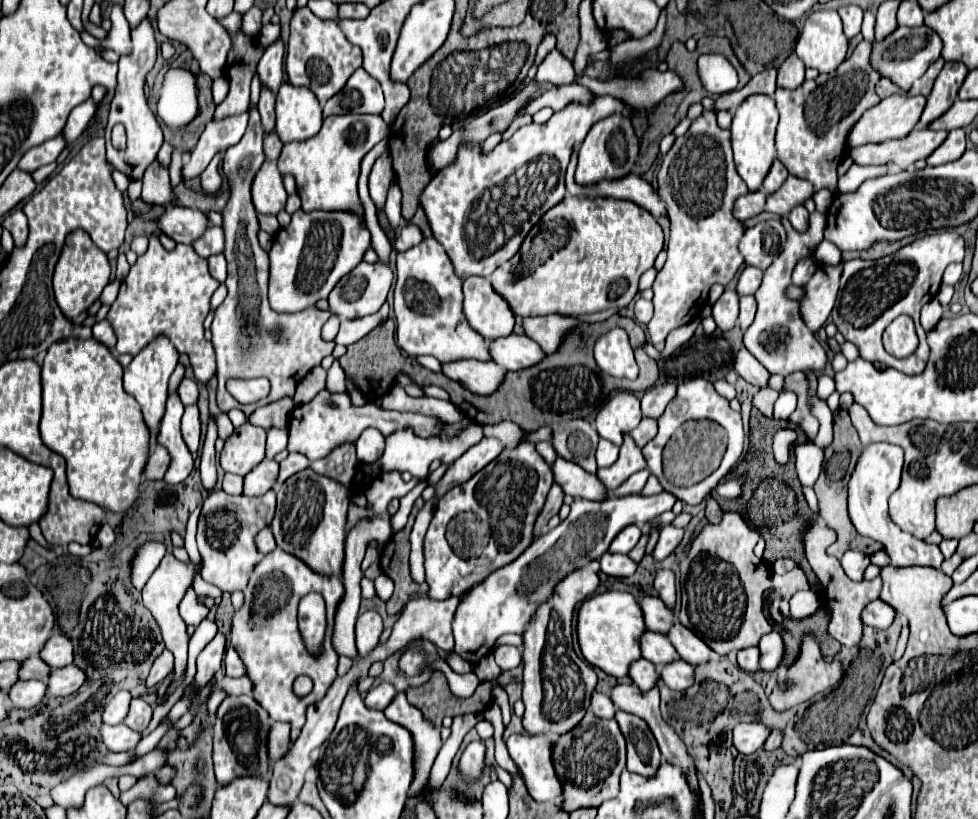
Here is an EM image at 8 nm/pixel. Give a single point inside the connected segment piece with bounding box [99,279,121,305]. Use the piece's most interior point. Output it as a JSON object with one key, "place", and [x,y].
{"place":[110,292]}

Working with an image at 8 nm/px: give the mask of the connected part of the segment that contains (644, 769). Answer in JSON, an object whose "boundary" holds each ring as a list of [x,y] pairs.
{"boundary":[[[617,710],[615,720],[627,740],[627,770],[635,774],[655,774],[661,762],[659,746],[647,722],[635,714]]]}

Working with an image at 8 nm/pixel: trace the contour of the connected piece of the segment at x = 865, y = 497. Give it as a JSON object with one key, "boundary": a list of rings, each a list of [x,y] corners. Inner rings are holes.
{"boundary":[[[885,442],[867,446],[857,462],[855,472],[851,474],[851,480],[849,480],[851,522],[861,536],[867,536],[867,538],[873,538],[873,540],[885,544],[885,550],[891,558],[891,566],[895,566],[895,568],[907,568],[907,566],[939,568],[943,562],[943,554],[941,554],[939,546],[927,544],[927,542],[903,532],[899,526],[895,526],[891,522],[891,518],[887,514],[887,502],[889,502],[889,496],[901,484],[901,472],[903,472],[903,448],[897,448],[897,446],[885,444]]]}

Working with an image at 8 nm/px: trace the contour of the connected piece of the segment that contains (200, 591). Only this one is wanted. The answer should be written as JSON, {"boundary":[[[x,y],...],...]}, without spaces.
{"boundary":[[[199,572],[195,575],[193,588],[198,596],[211,596],[211,598],[215,599],[223,594],[220,589],[205,582]]]}

